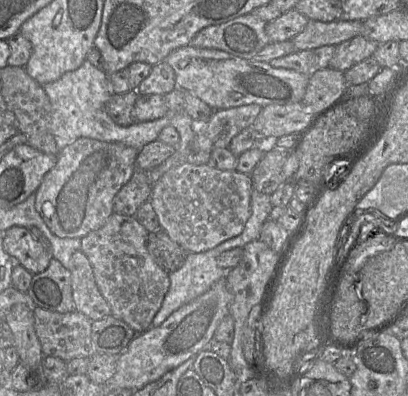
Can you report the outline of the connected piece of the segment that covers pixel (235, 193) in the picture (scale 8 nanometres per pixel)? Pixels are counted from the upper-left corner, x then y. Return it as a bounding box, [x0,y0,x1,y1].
[151,163,251,253]

